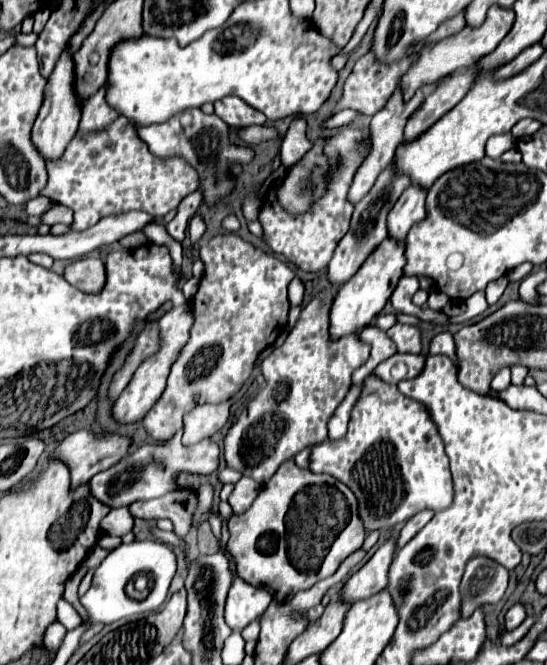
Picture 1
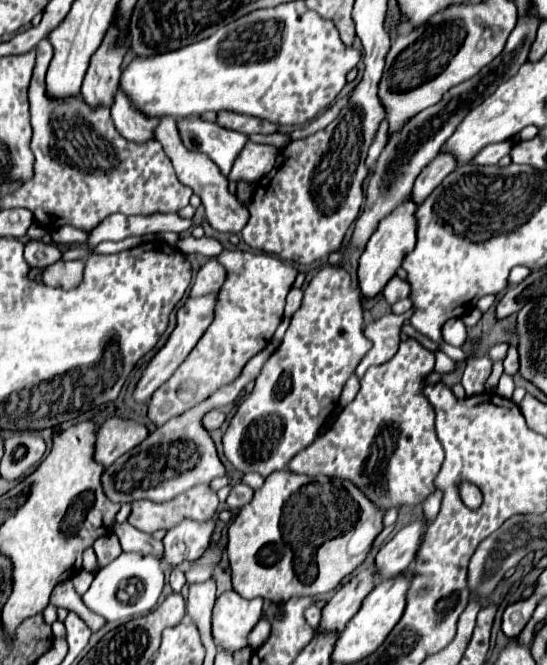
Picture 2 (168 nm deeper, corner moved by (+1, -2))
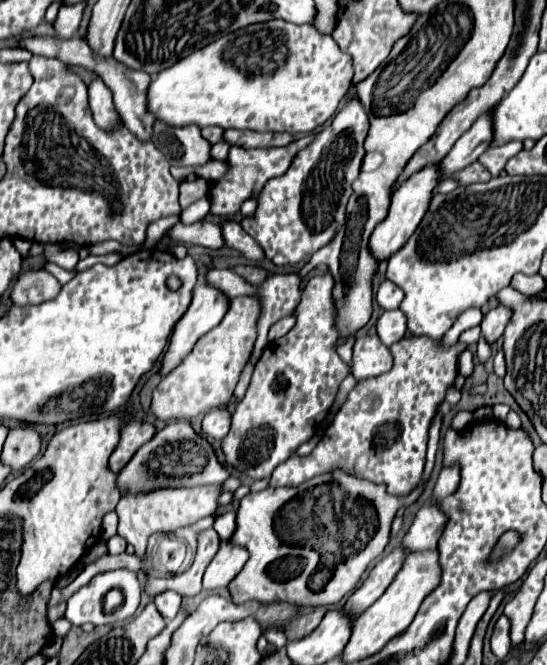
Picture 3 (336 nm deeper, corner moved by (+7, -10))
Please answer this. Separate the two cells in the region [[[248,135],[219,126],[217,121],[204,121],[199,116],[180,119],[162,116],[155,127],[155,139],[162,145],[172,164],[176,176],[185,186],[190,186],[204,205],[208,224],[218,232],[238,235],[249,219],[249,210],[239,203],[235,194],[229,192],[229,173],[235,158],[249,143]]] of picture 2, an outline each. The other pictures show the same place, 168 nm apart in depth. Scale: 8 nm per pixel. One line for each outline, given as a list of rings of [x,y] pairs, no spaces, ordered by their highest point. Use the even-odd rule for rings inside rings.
[[[199,116],[177,119],[178,132],[188,149],[207,154],[225,176],[229,176],[235,158],[240,155],[249,137],[227,130],[217,121],[204,121]]]
[[[162,116],[159,118],[159,124],[155,127],[155,139],[159,145],[162,145],[164,152],[172,164],[176,176],[185,186],[190,186],[193,194],[198,195],[201,204],[204,205],[205,215],[208,224],[218,232],[238,235],[241,233],[249,219],[249,210],[242,203],[239,203],[235,194],[229,192],[229,179],[222,173],[218,165],[215,165],[207,154],[197,152],[197,150],[188,149],[182,141],[176,125],[177,119],[172,116]]]

